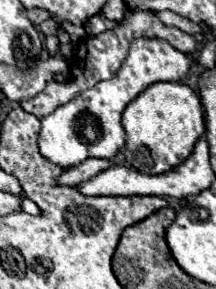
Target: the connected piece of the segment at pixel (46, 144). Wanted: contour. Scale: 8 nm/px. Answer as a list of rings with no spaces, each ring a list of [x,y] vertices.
[[[134,39],[130,43],[126,61],[110,79],[98,81],[94,87],[84,89],[72,101],[60,105],[54,113],[42,119],[42,129],[38,135],[40,153],[64,169],[70,169],[88,157],[112,159],[124,145],[124,127],[120,117],[126,105],[152,83],[184,79],[192,62],[188,55],[174,49],[164,39]]]

